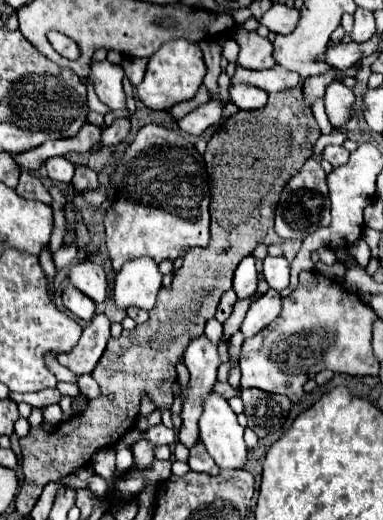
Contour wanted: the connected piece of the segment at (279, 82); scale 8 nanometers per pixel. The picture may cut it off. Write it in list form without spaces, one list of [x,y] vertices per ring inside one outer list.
[[[237,66],[235,76],[231,78],[231,84],[237,84],[237,82],[253,84],[257,88],[263,88],[265,92],[281,92],[285,88],[293,88],[293,82],[297,82],[297,78],[293,78],[289,70],[281,70],[281,66],[275,66],[269,70],[245,70]]]

